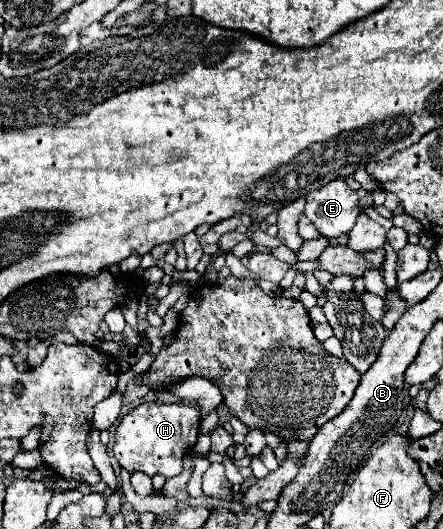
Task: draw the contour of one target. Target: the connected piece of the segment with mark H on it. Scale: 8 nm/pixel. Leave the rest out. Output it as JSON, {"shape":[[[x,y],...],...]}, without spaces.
{"shape":[[[140,404],[120,420],[118,464],[128,472],[144,472],[148,476],[164,474],[172,478],[182,472],[184,456],[194,448],[200,428],[200,410],[192,404]]]}

